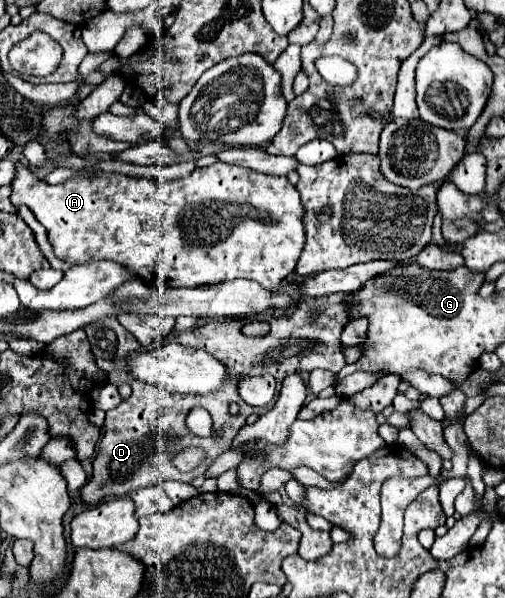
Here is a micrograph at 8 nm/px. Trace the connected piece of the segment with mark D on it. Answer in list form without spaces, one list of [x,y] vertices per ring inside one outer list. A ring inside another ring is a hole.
[[[135,379],[131,383],[131,389],[133,389],[133,393],[127,401],[121,401],[121,405],[107,411],[105,437],[101,439],[99,453],[93,461],[93,477],[81,489],[81,499],[89,505],[105,501],[107,497],[129,495],[129,493],[133,493],[141,487],[159,485],[167,479],[179,479],[179,481],[191,483],[197,475],[205,473],[221,453],[231,449],[233,439],[237,437],[239,429],[245,425],[245,419],[251,413],[259,413],[255,409],[249,409],[249,405],[239,397],[239,393],[233,385],[227,385],[221,391],[209,393],[209,395],[181,395],[181,393],[169,393],[169,391],[157,389],[155,385],[149,385],[149,383],[143,383],[143,381]],[[229,403],[239,403],[241,413],[237,417],[229,415],[229,409],[227,409]],[[197,405],[205,407],[211,413],[213,429],[221,435],[219,441],[217,439],[195,437],[187,431],[185,415]],[[189,445],[203,447],[205,453],[207,453],[207,459],[203,461],[201,471],[179,473],[171,465],[171,457],[177,455],[179,451],[183,451]]]

